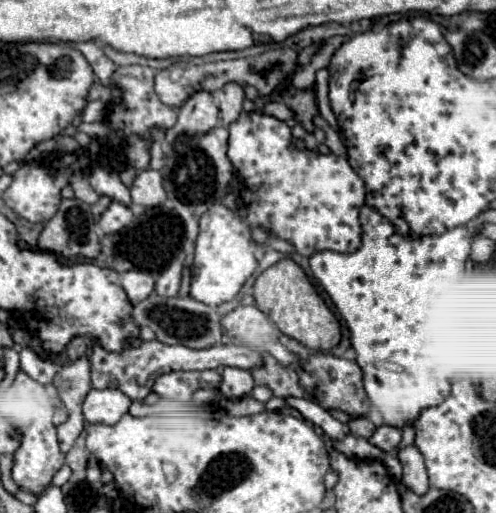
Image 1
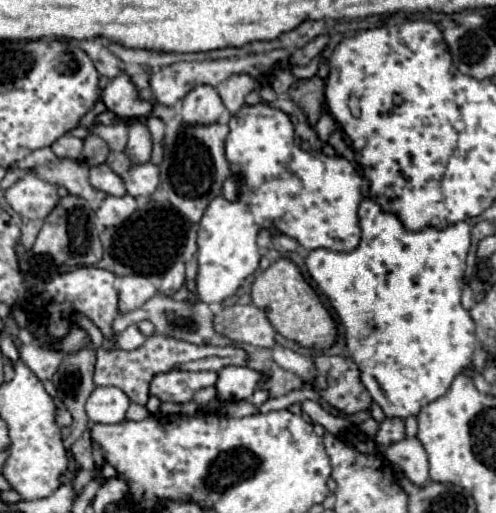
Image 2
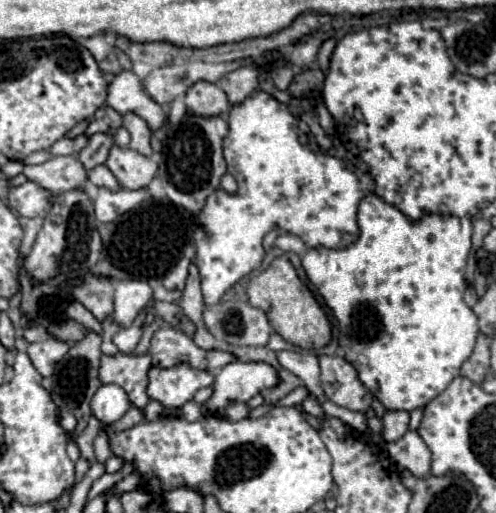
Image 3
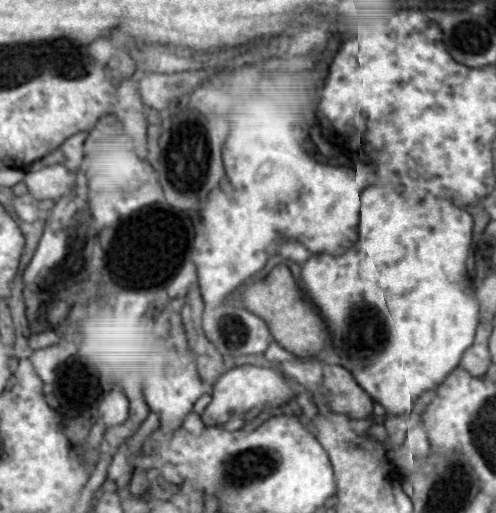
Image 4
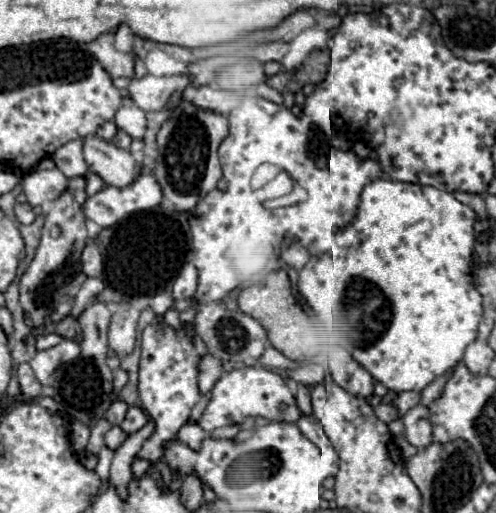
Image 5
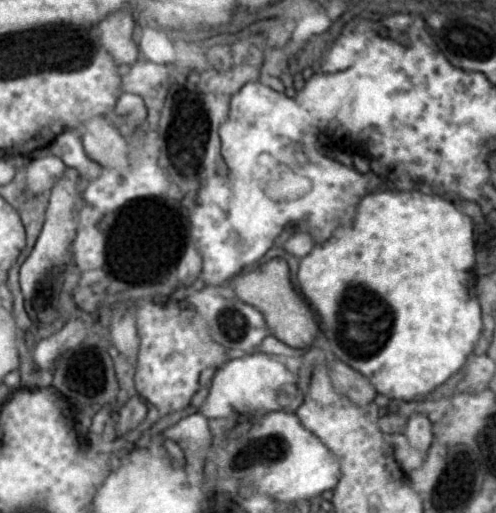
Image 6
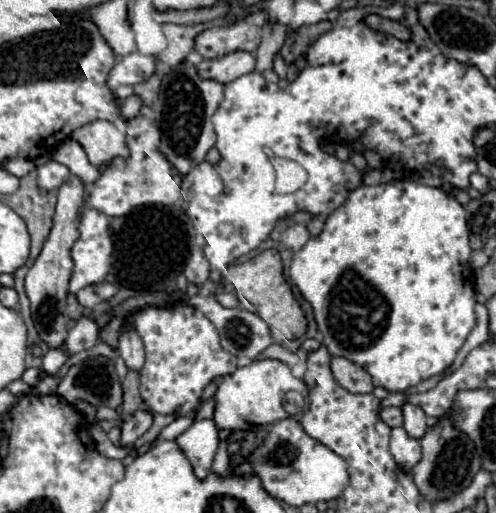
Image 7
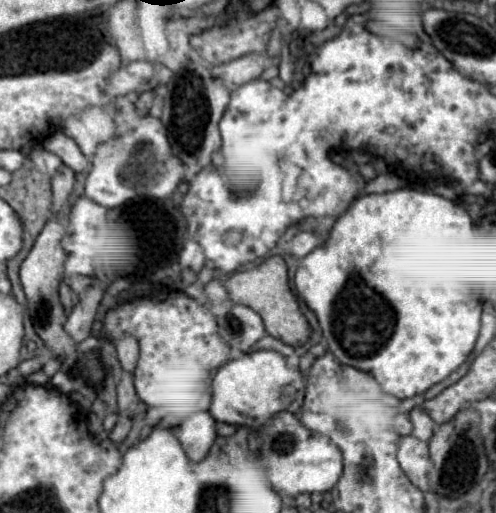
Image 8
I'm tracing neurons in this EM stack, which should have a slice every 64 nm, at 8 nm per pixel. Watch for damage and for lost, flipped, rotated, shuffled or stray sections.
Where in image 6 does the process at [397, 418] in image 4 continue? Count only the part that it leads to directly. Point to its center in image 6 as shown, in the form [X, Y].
[435, 410]

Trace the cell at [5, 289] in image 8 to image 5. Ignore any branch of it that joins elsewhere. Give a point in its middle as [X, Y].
[3, 315]

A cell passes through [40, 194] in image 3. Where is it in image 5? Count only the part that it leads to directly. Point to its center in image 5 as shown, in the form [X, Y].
[24, 213]

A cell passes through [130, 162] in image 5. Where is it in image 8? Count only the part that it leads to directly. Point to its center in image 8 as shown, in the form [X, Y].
[88, 128]

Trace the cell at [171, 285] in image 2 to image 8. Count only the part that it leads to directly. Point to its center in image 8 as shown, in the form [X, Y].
[193, 258]

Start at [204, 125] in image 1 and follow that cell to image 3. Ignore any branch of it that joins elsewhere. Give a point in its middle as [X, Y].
[205, 98]

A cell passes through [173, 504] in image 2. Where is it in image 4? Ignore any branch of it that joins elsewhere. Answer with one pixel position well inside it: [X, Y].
[188, 499]

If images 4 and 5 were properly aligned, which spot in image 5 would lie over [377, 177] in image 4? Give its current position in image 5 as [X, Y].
[379, 173]

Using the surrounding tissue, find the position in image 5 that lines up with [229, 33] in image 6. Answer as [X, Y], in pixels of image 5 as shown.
[228, 45]

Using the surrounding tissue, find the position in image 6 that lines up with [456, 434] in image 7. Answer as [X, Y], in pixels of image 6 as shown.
[462, 442]

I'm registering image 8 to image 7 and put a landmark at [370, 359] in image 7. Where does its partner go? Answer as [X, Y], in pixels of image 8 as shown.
[376, 367]

